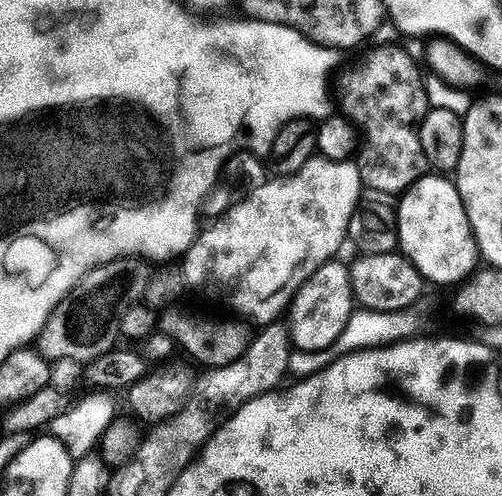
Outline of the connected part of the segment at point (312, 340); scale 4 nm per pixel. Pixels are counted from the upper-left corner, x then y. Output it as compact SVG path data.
M340 258L327 260L326 268L324 265L318 266L318 270L314 270L314 274L310 274L310 278L306 278L306 282L302 282L301 288L292 295L286 309L286 318L288 316L288 336L291 340L291 347L298 350L301 344L302 352L323 352L320 344L325 349L331 349L333 342L338 338L338 334L342 332L340 324L346 324L349 317L354 311L354 299L351 286L351 276L349 273L349 265L340 261Z

